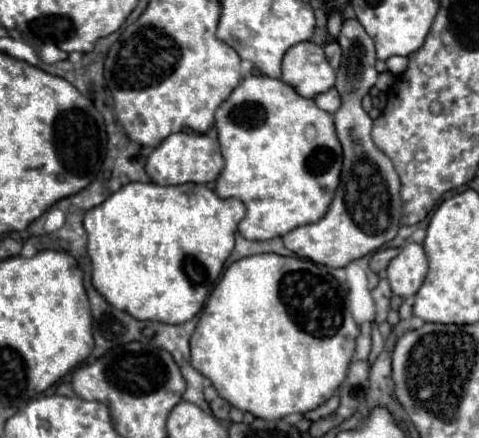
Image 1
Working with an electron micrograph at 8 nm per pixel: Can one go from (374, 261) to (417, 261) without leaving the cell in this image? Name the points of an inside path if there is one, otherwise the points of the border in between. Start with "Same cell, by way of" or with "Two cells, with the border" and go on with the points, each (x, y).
Two cells, with the border (384, 275), (387, 266), (391, 263), (391, 260), (393, 260), (393, 258), (395, 258), (395, 256), (399, 254), (400, 249)

